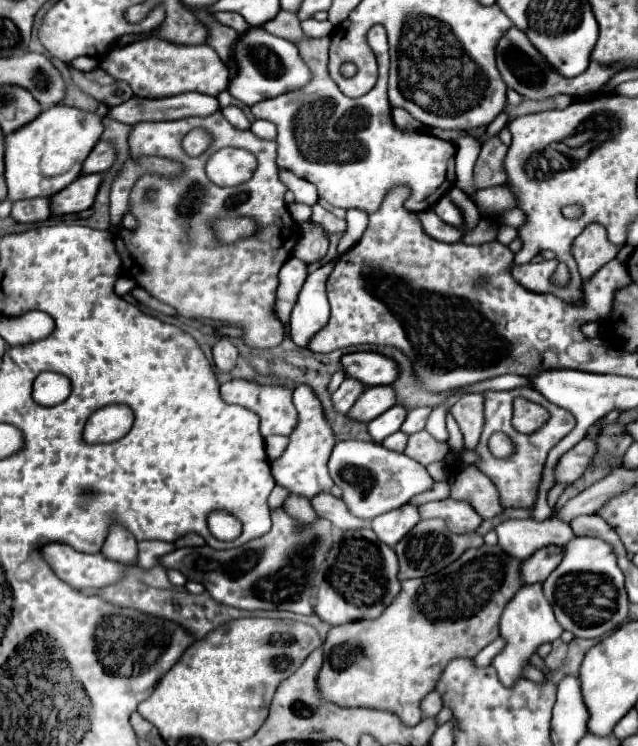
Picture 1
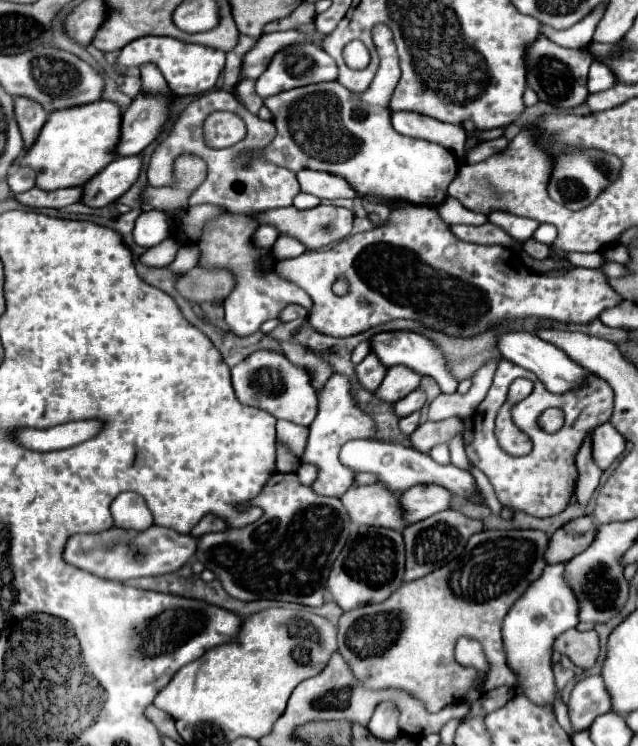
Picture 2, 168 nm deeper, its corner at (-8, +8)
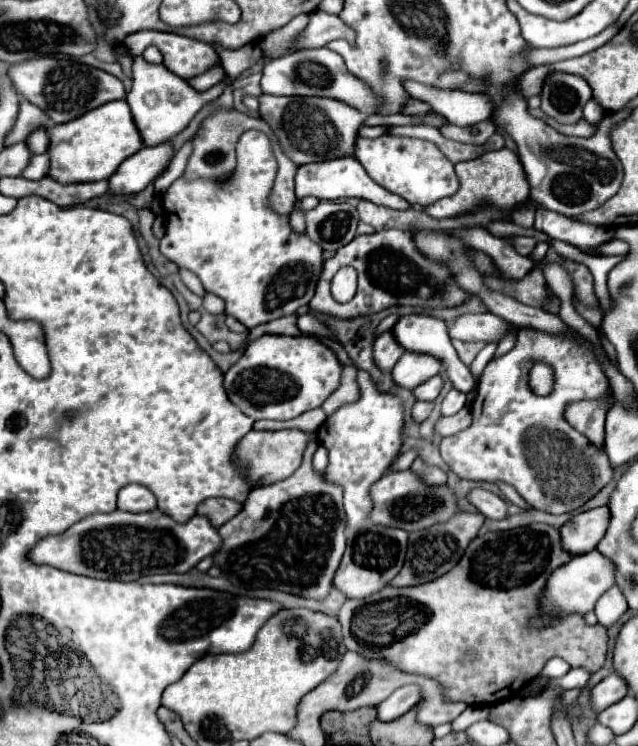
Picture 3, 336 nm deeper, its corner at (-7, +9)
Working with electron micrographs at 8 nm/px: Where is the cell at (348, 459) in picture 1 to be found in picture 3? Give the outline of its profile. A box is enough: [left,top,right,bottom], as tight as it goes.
[468,488,508,520]

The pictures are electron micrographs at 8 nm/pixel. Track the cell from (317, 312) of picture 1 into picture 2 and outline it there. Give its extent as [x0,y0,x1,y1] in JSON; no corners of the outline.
[197,213,311,337]

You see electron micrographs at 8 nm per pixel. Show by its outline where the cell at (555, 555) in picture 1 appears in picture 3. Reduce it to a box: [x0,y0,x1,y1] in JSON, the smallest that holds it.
[560,506,610,554]

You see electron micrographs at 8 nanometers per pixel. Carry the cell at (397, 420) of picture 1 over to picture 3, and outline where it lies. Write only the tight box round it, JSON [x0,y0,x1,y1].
[414,376,444,400]

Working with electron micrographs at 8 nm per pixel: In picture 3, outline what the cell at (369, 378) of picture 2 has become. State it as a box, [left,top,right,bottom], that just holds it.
[374,330,406,370]

